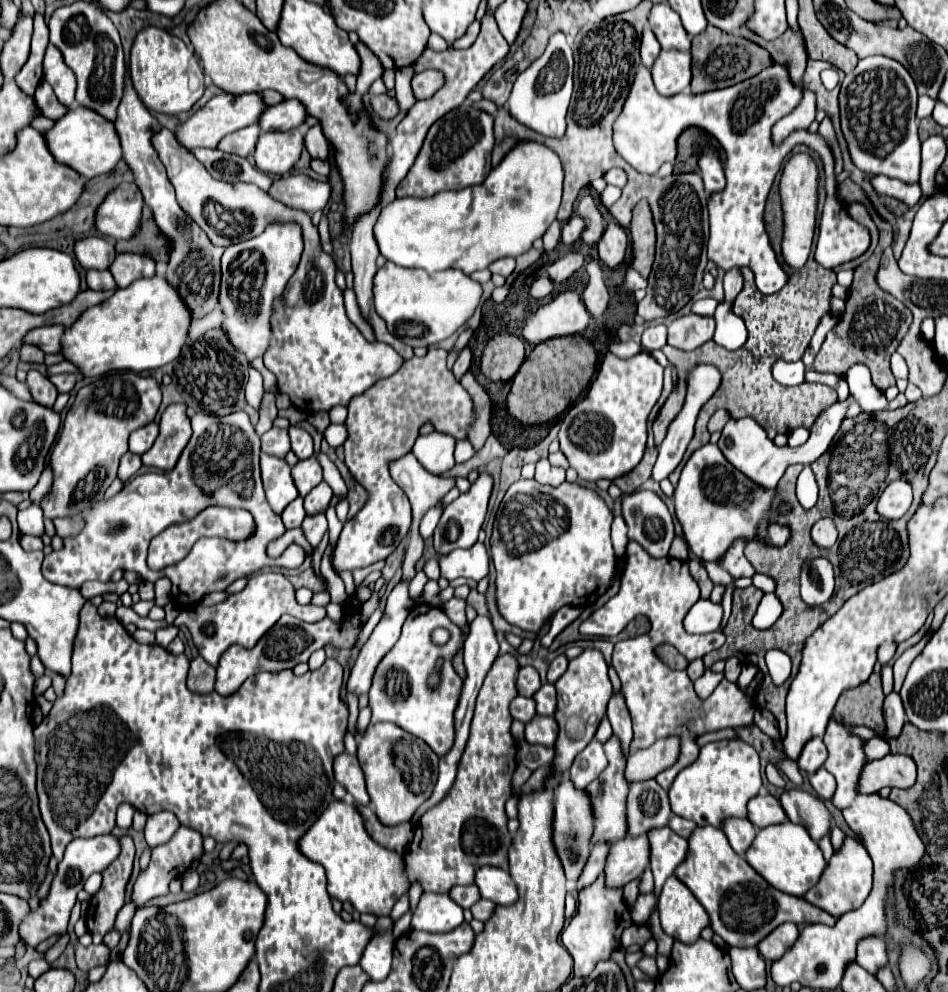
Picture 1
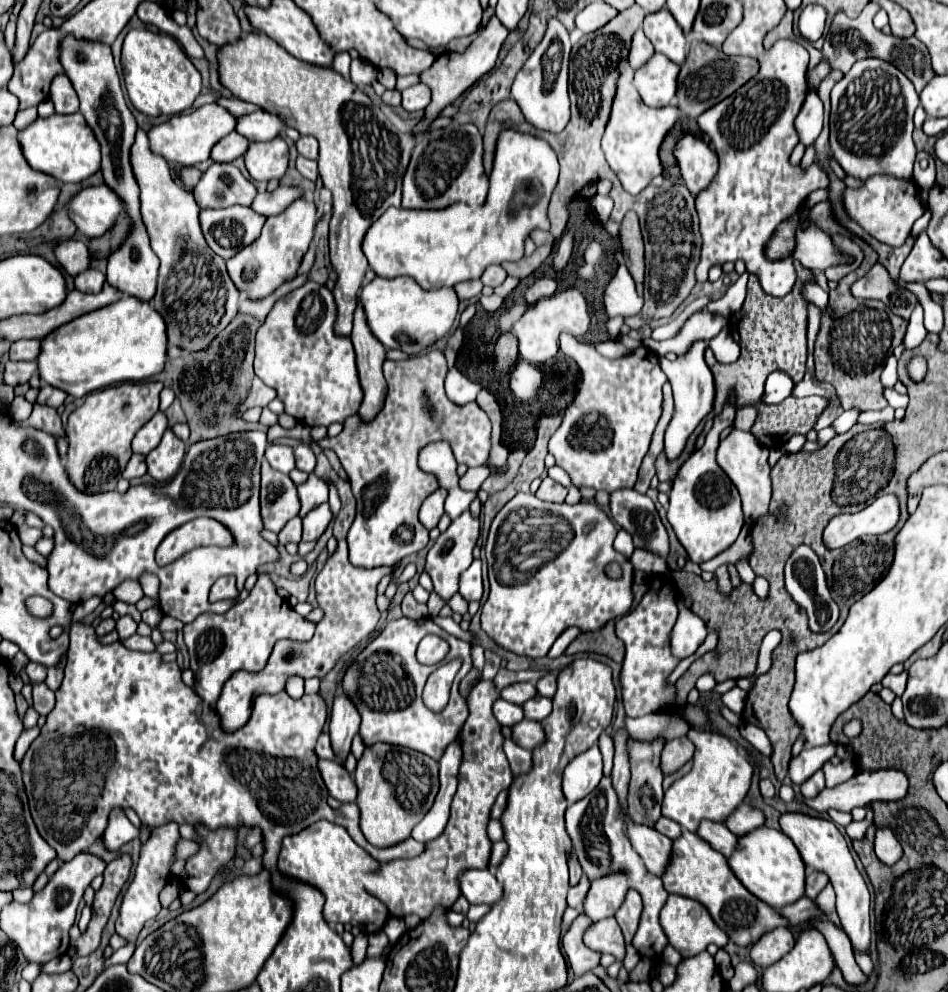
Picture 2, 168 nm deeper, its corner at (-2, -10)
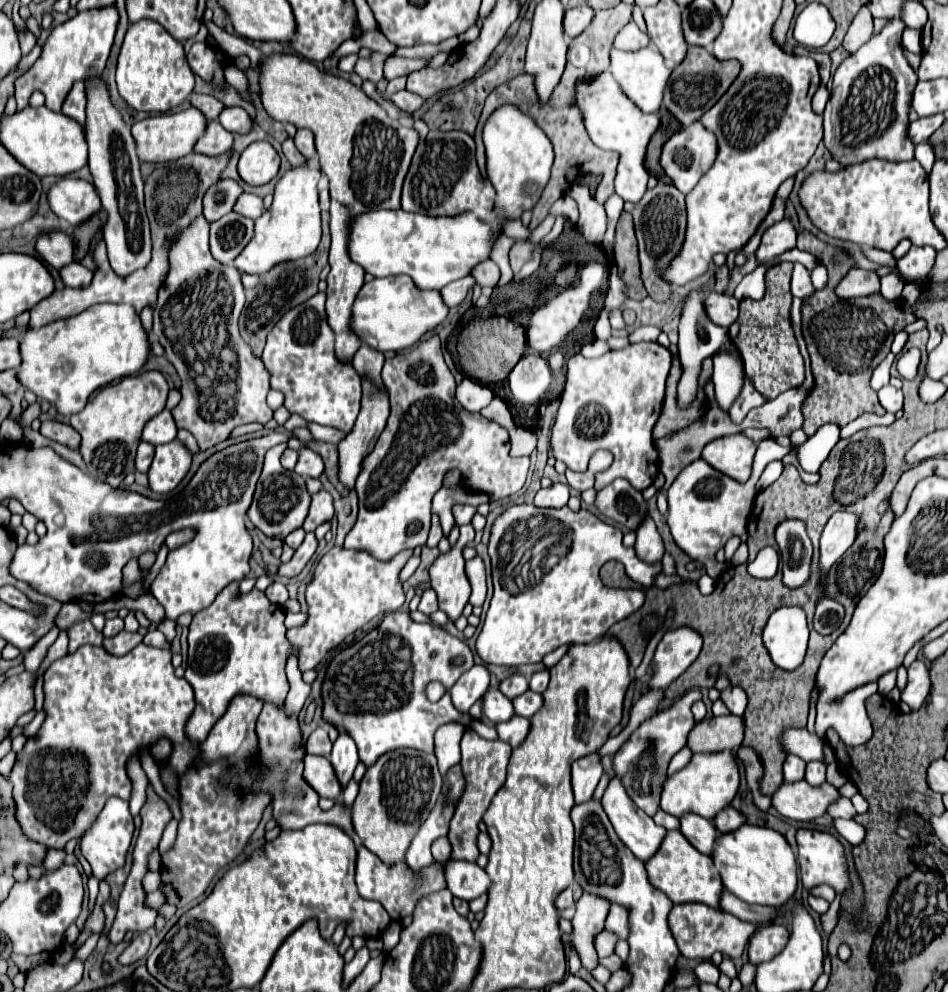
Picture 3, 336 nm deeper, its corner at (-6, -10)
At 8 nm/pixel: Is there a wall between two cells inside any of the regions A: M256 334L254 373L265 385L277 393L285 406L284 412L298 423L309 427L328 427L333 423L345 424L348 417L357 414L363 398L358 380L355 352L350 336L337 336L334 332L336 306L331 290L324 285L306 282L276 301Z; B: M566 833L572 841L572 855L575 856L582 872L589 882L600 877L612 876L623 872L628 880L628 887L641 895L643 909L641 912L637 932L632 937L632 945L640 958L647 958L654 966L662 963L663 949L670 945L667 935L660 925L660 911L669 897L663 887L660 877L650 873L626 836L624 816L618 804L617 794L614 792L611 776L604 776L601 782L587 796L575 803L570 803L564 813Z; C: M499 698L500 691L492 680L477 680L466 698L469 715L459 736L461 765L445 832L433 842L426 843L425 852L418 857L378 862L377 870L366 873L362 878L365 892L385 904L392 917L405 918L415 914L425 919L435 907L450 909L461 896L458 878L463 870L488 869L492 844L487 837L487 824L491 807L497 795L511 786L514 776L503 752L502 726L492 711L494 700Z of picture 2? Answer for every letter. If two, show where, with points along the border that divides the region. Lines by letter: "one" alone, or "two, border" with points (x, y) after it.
A: one
B: one
C: one

